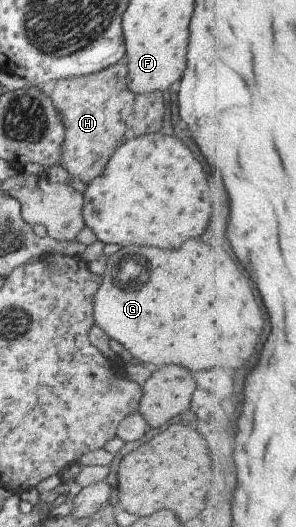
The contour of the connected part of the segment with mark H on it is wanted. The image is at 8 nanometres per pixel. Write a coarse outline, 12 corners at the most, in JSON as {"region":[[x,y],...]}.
{"region":[[122,61],[60,78],[57,164],[88,185],[128,138],[160,130],[160,92]]}

